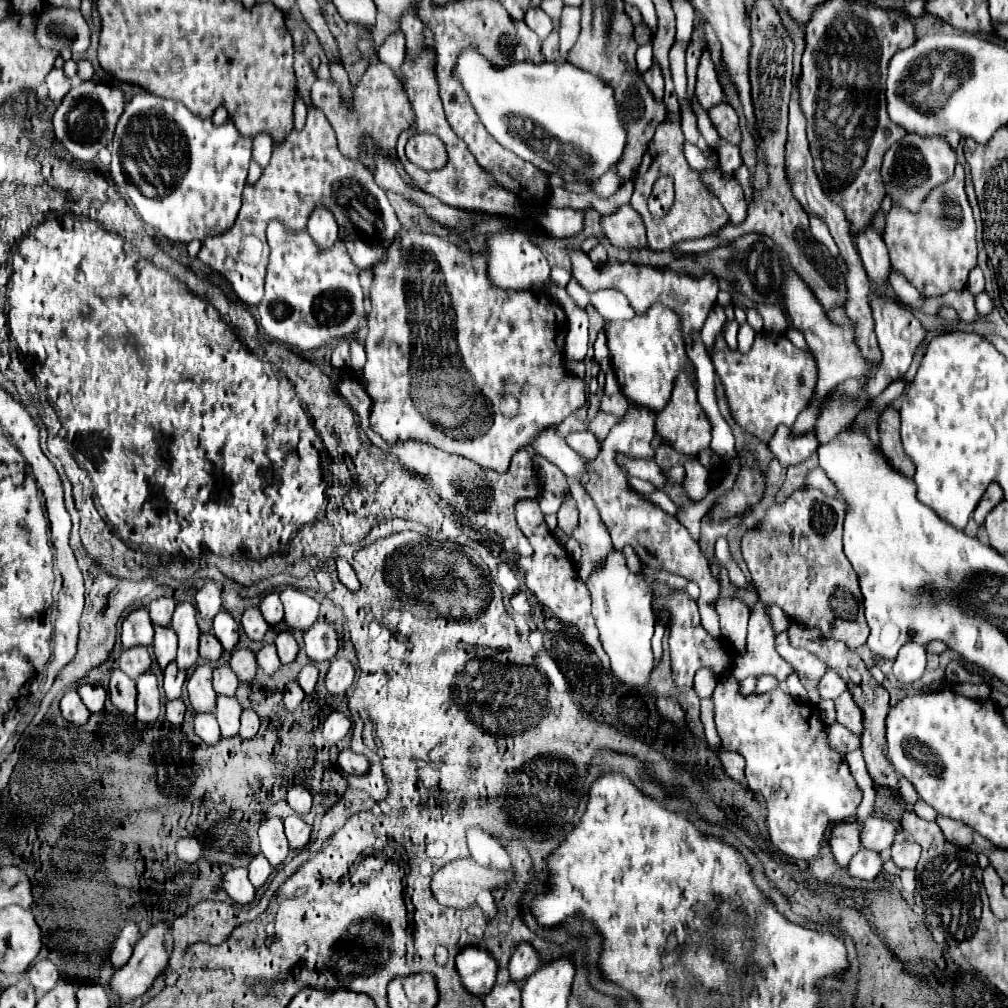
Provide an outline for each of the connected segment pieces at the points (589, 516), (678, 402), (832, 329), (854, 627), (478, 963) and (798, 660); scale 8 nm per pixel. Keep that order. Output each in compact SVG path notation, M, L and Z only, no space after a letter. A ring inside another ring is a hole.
M580 480L570 482L570 492L574 500L578 502L578 510L580 510L578 526L572 532L564 532L556 528L552 530L552 536L560 544L566 544L566 540L574 538L582 546L582 560L578 562L578 576L586 580L592 574L592 568L596 568L596 560L600 560L600 556L608 556L608 552L612 550L612 544L610 544L610 534L592 498L582 488Z
M682 372L678 376L678 382L672 391L672 398L666 404L664 410L656 414L656 434L662 436L664 444L674 448L676 452L684 456L698 456L700 450L710 448L710 422L697 399L697 389L694 386L694 378Z
M784 264L784 272L788 272L788 284L784 284L784 288L786 288L784 292L788 292L788 304L784 304L784 312L794 322L794 328L804 334L806 344L810 346L810 352L818 364L818 382L816 382L816 390L814 390L816 396L812 398L812 404L800 412L796 424L792 426L792 430L800 434L800 432L806 432L806 428L814 428L816 418L818 418L818 398L822 398L830 388L844 384L848 378L858 378L858 376L870 374L874 370L874 364L872 364L872 360L862 356L862 352L856 344L854 328L852 326L844 328L844 326L830 322L828 316L824 314L824 310L820 308L820 304L816 304L816 300L812 300L812 292L808 292L808 288L804 288L804 284L800 284L800 280L796 280L796 276L788 268L788 264Z
M816 488L796 490L784 504L774 504L762 524L746 530L742 554L760 600L780 606L788 618L796 616L802 624L816 624L824 636L842 640L850 650L856 650L866 642L870 630L864 620L864 600L856 572L842 552L842 518L844 502L826 498ZM802 550L808 550L808 556L816 552L814 568L810 568L810 558L796 558L796 552Z
M466 946L456 956L456 970L462 986L472 996L486 996L496 982L496 960L478 946Z
M780 632L776 636L776 651L796 670L802 686L808 692L808 700L816 706L818 704L818 680L826 674L828 668L824 668L824 664L820 664L812 654L800 648L794 648L786 632Z

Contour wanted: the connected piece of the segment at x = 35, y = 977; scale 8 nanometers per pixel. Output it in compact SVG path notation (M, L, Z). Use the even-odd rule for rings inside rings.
M50 960L34 962L28 970L28 976L30 976L30 982L32 982L38 996L50 992L56 986L56 982L60 980L60 972L58 972L56 964Z

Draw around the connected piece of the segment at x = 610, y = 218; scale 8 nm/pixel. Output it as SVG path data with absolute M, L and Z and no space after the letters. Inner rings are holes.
M618 208L618 212L602 216L602 228L612 246L622 250L640 250L646 246L646 228L642 218L630 208Z

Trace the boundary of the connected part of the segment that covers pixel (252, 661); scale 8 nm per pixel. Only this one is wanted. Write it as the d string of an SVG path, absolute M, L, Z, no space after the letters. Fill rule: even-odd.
M248 648L234 650L228 664L230 664L230 668L234 670L234 674L238 676L240 682L250 682L256 674L256 666L258 666L254 652L250 652Z

